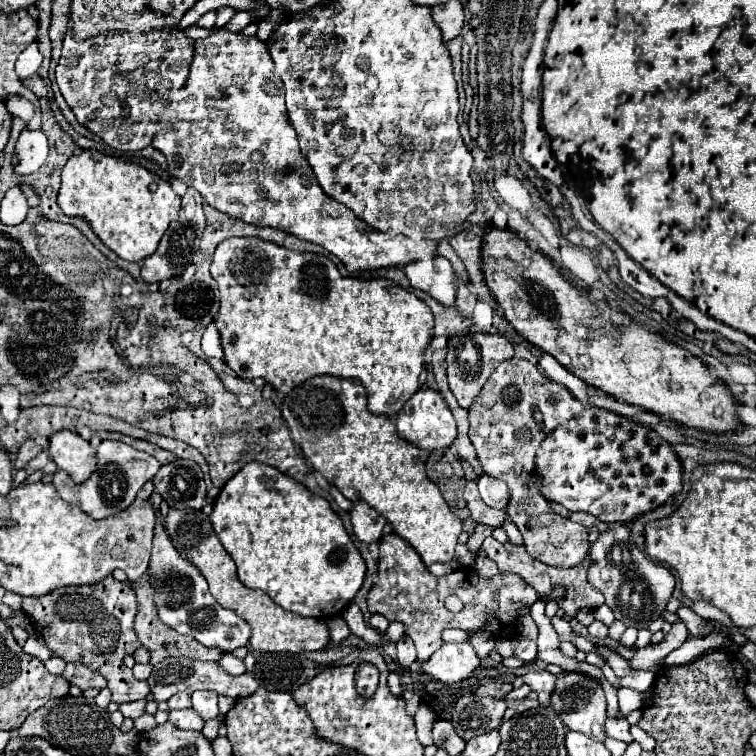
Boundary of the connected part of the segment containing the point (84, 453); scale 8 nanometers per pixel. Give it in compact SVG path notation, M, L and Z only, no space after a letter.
M58 431L58 435L52 435L48 455L58 469L70 475L74 483L84 483L98 463L96 449L90 445L90 441L72 431Z

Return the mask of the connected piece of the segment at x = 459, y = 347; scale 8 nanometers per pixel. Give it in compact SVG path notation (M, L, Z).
M464 333L458 337L454 345L448 347L448 357L446 357L446 373L448 373L448 385L450 391L454 393L456 401L460 407L468 409L468 405L474 401L494 367L498 367L500 361L512 359L514 349L512 343L504 335L488 335L488 333Z

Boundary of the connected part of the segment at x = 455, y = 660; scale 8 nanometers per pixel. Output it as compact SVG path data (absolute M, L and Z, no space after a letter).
M462 641L462 643L444 643L422 665L422 671L432 675L438 681L454 685L454 683L466 679L478 665L480 665L480 659L478 659L474 647L466 641Z

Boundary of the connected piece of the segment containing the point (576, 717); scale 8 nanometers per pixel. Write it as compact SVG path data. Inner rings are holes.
M560 673L556 677L556 687L550 697L550 709L562 719L562 723L572 729L588 735L590 739L604 741L604 721L606 721L606 697L602 683L586 673Z

